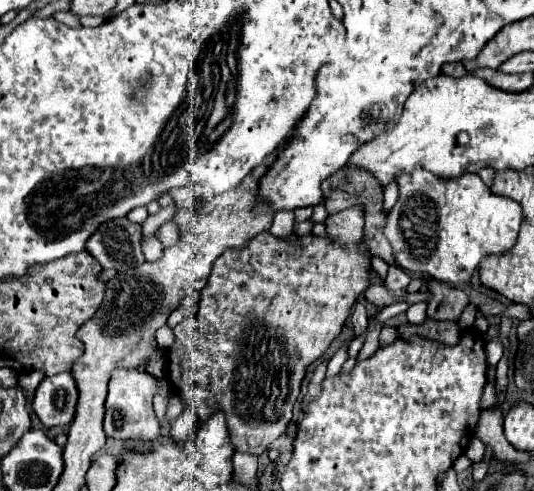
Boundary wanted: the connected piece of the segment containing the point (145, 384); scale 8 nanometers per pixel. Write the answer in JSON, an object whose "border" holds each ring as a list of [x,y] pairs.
{"border":[[[117,368],[109,380],[109,394],[105,400],[105,434],[121,440],[157,440],[159,438],[159,420],[153,412],[153,396],[157,392],[159,380],[139,370]]]}

